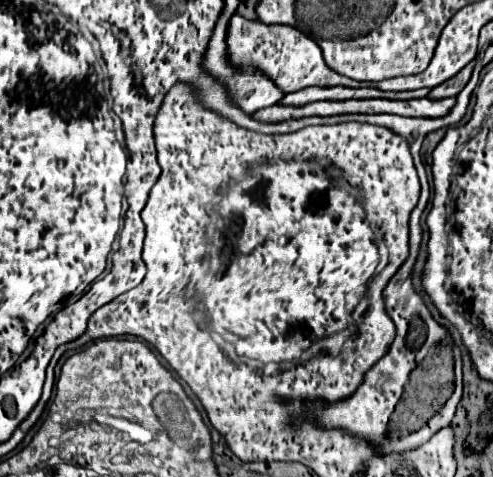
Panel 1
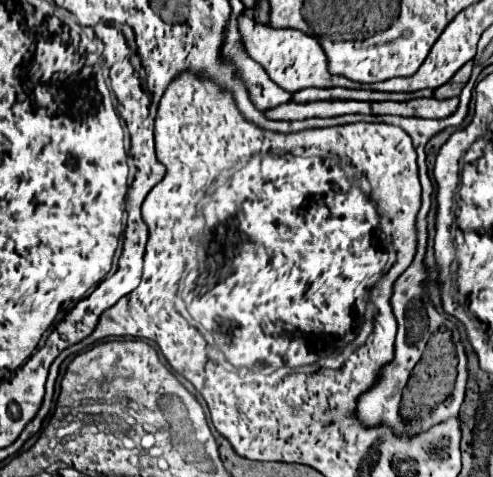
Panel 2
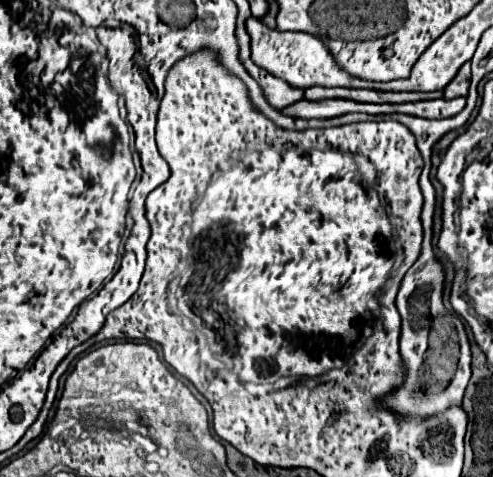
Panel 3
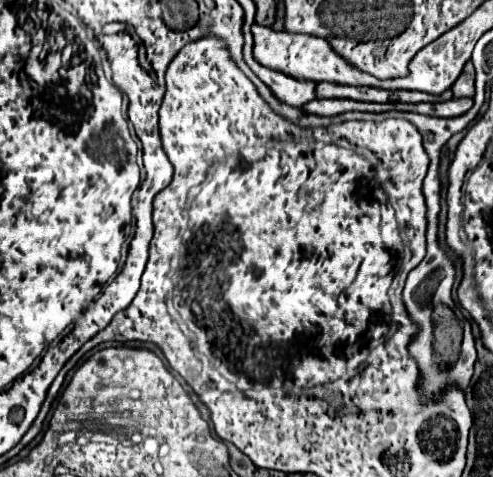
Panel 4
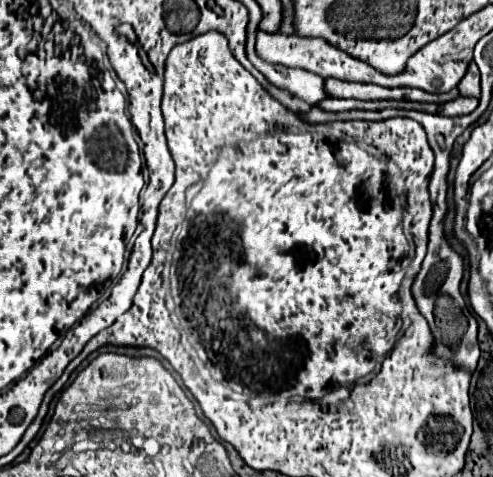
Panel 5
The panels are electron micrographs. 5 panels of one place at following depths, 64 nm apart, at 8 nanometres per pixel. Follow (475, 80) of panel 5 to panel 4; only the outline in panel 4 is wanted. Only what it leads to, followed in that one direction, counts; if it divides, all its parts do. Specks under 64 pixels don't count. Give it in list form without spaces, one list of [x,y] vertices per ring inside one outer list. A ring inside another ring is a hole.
[[[468,62],[464,66],[464,72],[458,76],[456,84],[450,90],[452,90],[454,98],[462,98],[462,96],[472,98],[474,96],[474,68],[472,68],[472,62]]]

